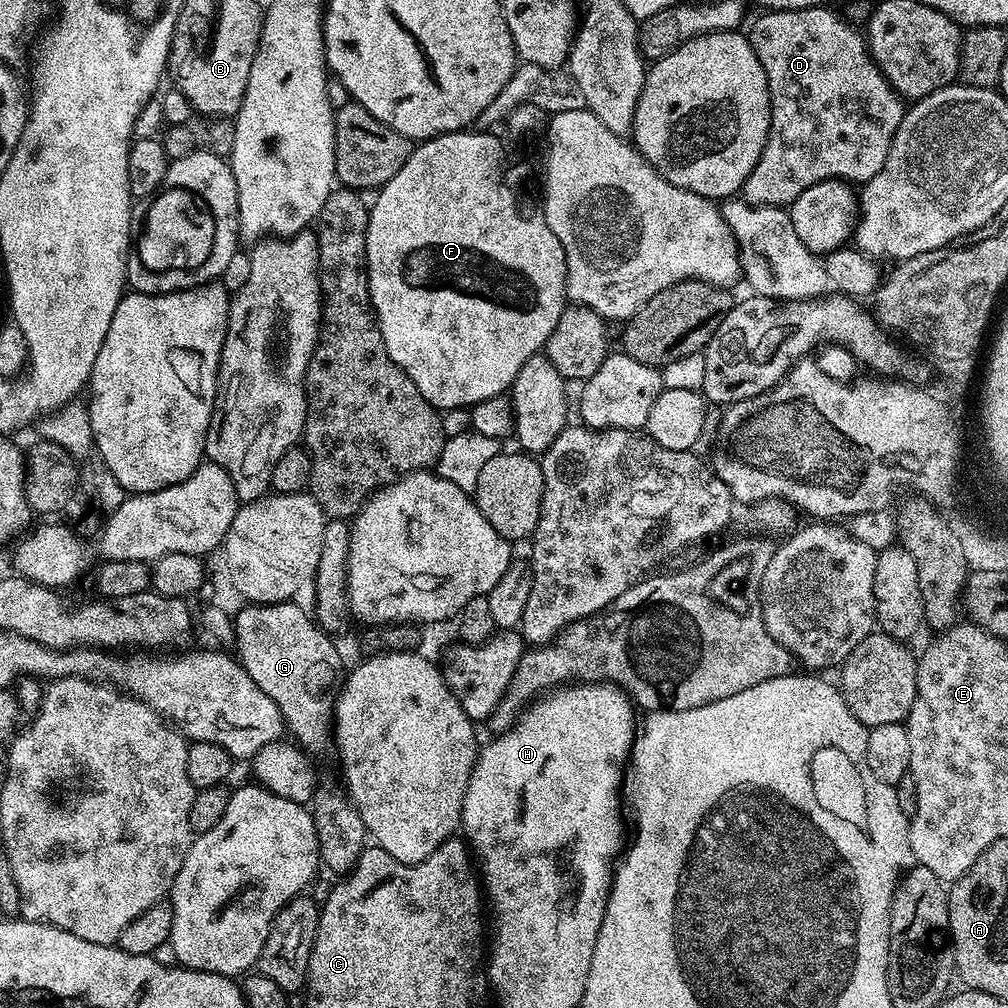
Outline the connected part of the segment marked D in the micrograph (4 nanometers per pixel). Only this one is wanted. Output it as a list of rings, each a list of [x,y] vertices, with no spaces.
[[[827,6],[803,8],[802,10],[786,10],[785,12],[768,10],[760,15],[764,16],[758,17],[753,22],[750,39],[754,54],[758,54],[758,62],[762,62],[762,70],[766,70],[766,82],[770,90],[772,121],[770,122],[770,130],[768,131],[768,137],[764,143],[762,154],[758,158],[754,170],[750,170],[750,174],[744,183],[742,199],[747,204],[784,208],[785,206],[792,205],[798,198],[798,194],[802,194],[802,190],[810,190],[810,186],[814,186],[823,180],[843,180],[845,182],[857,182],[856,180],[860,180],[859,182],[866,182],[870,178],[874,178],[874,174],[878,174],[878,170],[882,170],[882,166],[886,162],[886,154],[890,150],[890,142],[902,122],[906,111],[906,104],[901,96],[890,86],[890,82],[886,77],[880,72],[880,67],[872,60],[872,54],[868,50],[861,29],[849,24],[839,11],[831,12]]]

